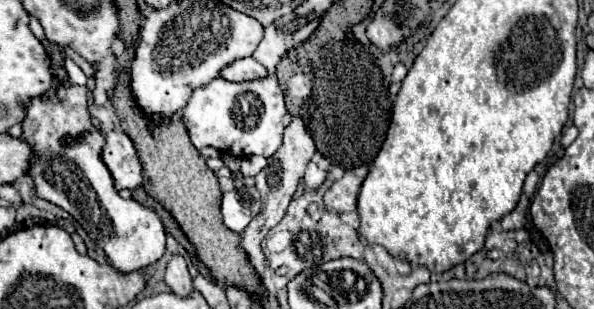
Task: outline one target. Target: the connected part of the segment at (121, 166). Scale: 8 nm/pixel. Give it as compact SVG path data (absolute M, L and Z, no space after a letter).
M121 130L105 132L105 148L103 148L103 162L111 170L117 190L135 190L143 184L141 162L135 152L131 138Z

